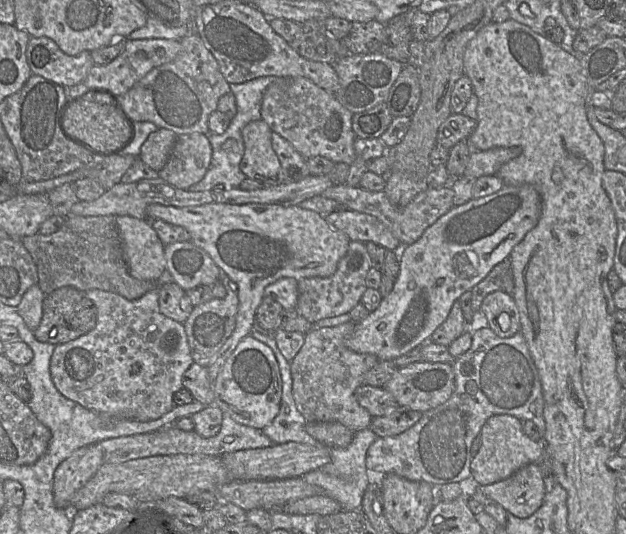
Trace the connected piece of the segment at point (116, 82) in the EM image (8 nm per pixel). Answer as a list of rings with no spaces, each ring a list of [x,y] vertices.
[[[162,38],[126,39],[123,52],[106,65],[93,65],[82,83],[89,90],[106,93],[116,98],[116,96],[126,93],[153,68],[172,61],[180,48],[181,43],[178,40]]]

